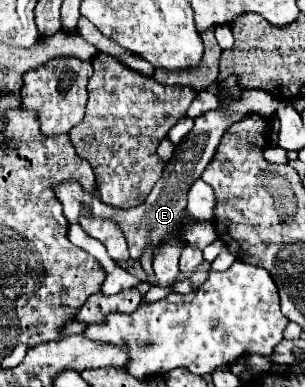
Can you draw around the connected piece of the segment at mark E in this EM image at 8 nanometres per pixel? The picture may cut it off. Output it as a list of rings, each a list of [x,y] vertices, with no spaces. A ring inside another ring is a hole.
[[[247,90],[243,94],[243,100],[233,102],[227,110],[209,110],[203,116],[195,118],[195,126],[193,130],[185,136],[185,140],[175,148],[173,158],[165,164],[163,176],[161,180],[153,186],[151,194],[147,196],[147,200],[135,208],[123,210],[123,208],[115,208],[115,206],[107,206],[103,204],[97,196],[91,196],[87,192],[83,192],[77,184],[59,184],[55,188],[59,202],[63,204],[63,214],[69,222],[79,222],[79,212],[83,210],[83,206],[87,206],[87,210],[91,210],[91,214],[95,214],[95,218],[115,218],[115,222],[119,222],[119,228],[125,234],[125,240],[129,244],[129,254],[133,260],[139,260],[147,248],[147,244],[153,244],[153,254],[157,254],[159,246],[171,238],[171,236],[179,236],[187,246],[197,248],[197,250],[205,250],[205,246],[209,246],[211,242],[215,242],[217,234],[215,234],[215,226],[213,224],[205,224],[205,222],[195,222],[193,218],[185,216],[185,208],[187,208],[187,190],[191,188],[191,184],[201,178],[203,170],[207,168],[207,164],[211,162],[211,158],[215,156],[215,150],[219,146],[219,140],[223,136],[223,132],[227,132],[227,128],[245,118],[251,112],[257,112],[259,116],[273,116],[275,110],[279,106],[279,98],[265,92],[265,90]]]

